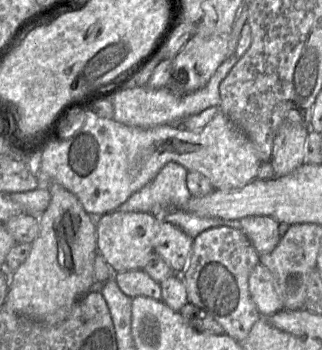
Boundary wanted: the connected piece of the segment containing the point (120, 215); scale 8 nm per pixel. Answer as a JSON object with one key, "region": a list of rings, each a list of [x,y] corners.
{"region":[[[119,210],[95,218],[98,253],[114,273],[144,269],[150,256],[154,254],[153,239],[157,234],[159,218],[151,213]]]}

